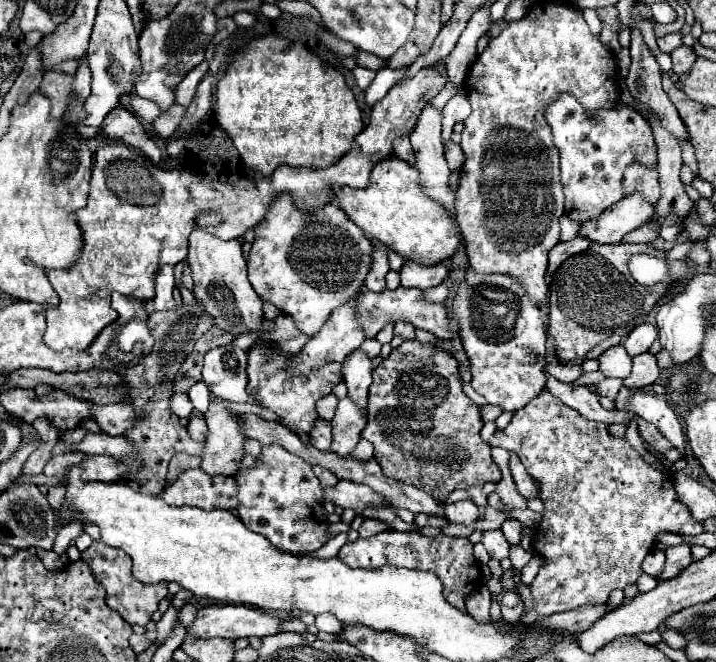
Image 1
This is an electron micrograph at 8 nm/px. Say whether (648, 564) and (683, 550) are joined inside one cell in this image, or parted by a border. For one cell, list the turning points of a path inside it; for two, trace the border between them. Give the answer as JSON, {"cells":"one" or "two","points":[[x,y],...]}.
{"cells":"two","points":[[659,579],[659,576],[663,572],[665,566],[665,551]]}

